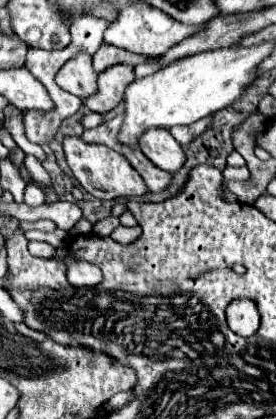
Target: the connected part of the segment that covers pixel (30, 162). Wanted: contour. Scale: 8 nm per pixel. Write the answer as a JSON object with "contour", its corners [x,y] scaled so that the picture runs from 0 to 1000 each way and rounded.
{"contour":[[[98,370],[98,375],[91,375],[91,403],[98,403],[98,413],[105,413],[120,427],[134,427],[141,437],[163,437],[170,446],[185,442],[185,427],[178,427],[170,408],[156,403],[156,394],[149,394],[120,370]]]}

